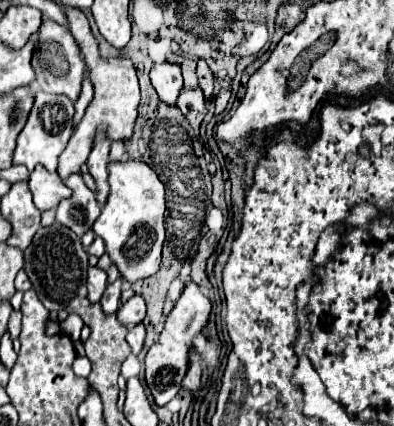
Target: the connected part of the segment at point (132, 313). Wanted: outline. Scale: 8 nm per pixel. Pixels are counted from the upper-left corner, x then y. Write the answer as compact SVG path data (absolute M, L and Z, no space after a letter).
M134 295L132 299L128 299L126 303L120 305L116 315L118 315L118 321L122 321L128 327L140 323L144 319L144 315L146 315L146 301L144 301L144 297L142 295Z

